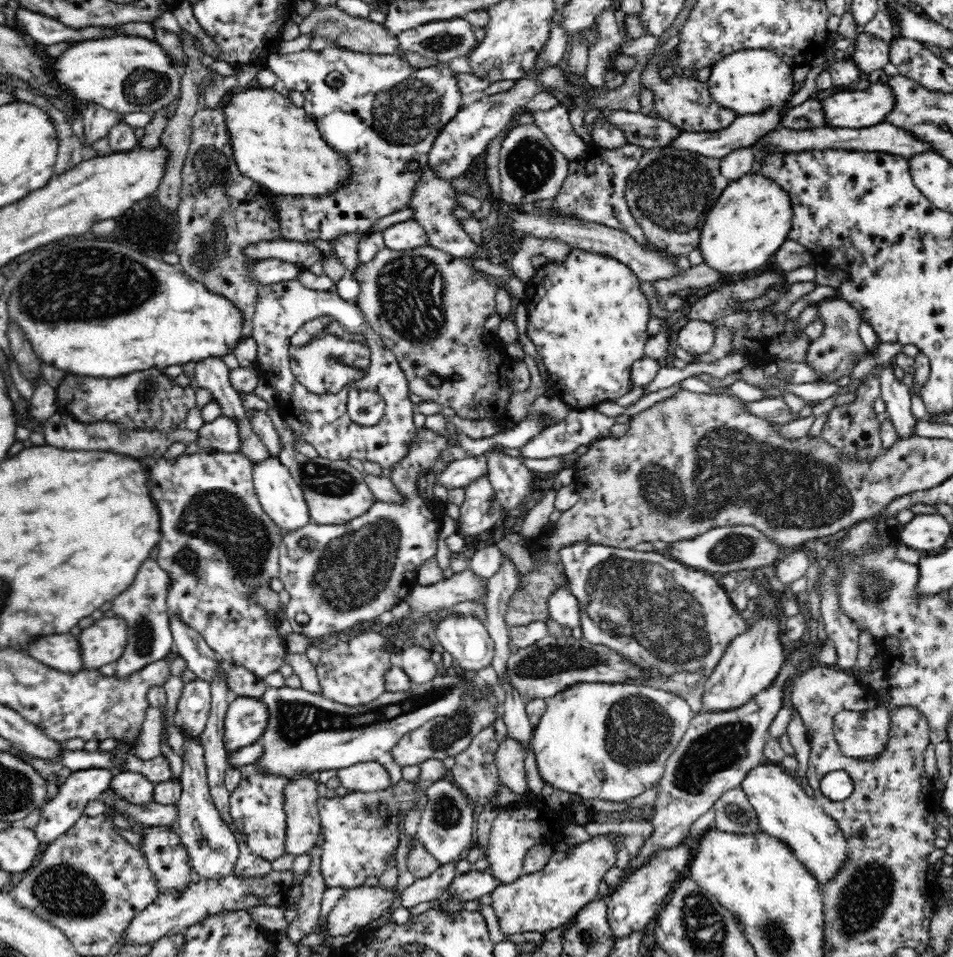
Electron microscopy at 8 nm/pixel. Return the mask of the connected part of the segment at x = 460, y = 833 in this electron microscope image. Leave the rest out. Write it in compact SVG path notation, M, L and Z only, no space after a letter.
M441 779L428 787L417 826L416 840L432 858L441 864L447 864L459 856L463 857L467 851L466 846L473 843L472 833L477 816L474 805L466 799L466 795L452 783L452 780Z

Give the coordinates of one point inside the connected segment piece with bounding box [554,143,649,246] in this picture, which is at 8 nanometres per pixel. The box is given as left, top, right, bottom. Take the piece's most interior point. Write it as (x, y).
(594, 190)

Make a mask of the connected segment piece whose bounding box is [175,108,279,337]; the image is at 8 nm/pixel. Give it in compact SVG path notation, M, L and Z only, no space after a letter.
M221 109L198 110L191 118L191 136L187 156L182 166L180 202L176 210L180 240L175 252L180 256L179 268L185 274L201 282L211 293L218 294L238 307L242 313L242 332L250 337L251 324L258 300L260 284L252 283L248 268L256 259L244 257L242 248L263 241L274 241L279 236L278 221L270 213L271 190L239 173L225 126L225 115Z

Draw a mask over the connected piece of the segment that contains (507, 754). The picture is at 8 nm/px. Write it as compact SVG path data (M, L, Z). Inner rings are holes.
M506 737L495 752L495 763L501 784L516 795L529 792L524 770L524 751L518 741Z

